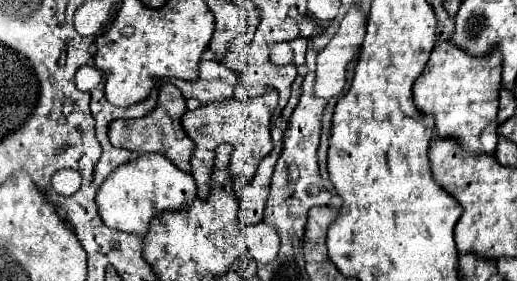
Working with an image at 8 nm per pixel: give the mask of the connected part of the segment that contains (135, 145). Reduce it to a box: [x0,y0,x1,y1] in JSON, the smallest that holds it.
[109,84,193,172]

